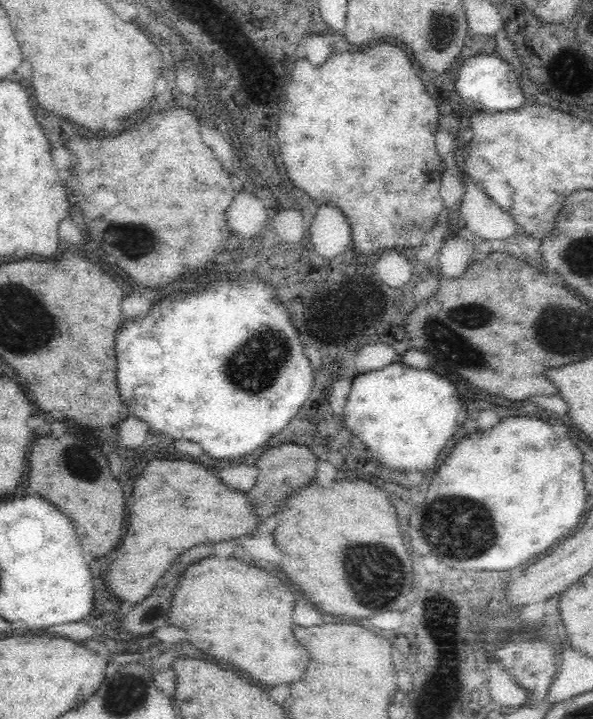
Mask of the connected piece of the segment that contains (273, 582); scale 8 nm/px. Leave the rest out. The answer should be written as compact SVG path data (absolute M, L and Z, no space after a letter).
M208 556L196 564L190 564L184 570L184 576L174 592L168 618L174 626L186 630L190 644L200 648L204 654L210 654L212 658L226 658L232 666L244 670L254 680L264 682L268 686L278 686L294 682L294 678L298 678L298 674L306 670L310 660L304 646L298 644L298 640L292 634L294 604L296 604L294 594L274 574L266 570L262 572L262 568L248 566L246 562L236 558L220 560L216 556Z

